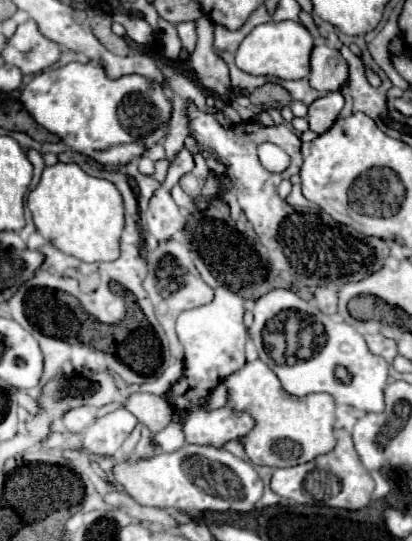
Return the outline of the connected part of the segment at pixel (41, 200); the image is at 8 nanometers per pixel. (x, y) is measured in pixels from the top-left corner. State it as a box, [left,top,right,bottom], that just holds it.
[28,164,124,262]

